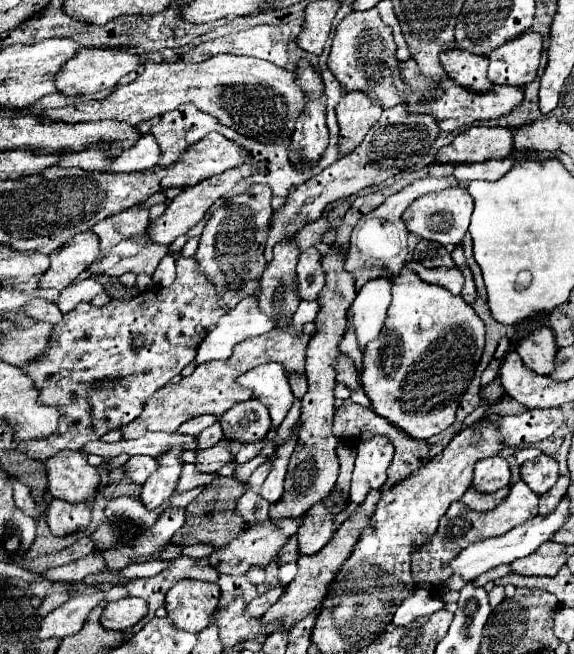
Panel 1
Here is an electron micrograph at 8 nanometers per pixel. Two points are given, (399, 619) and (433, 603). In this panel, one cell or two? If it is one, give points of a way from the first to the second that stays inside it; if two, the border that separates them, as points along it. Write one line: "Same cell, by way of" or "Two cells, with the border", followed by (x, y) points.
Same cell, by way of (414, 608)

